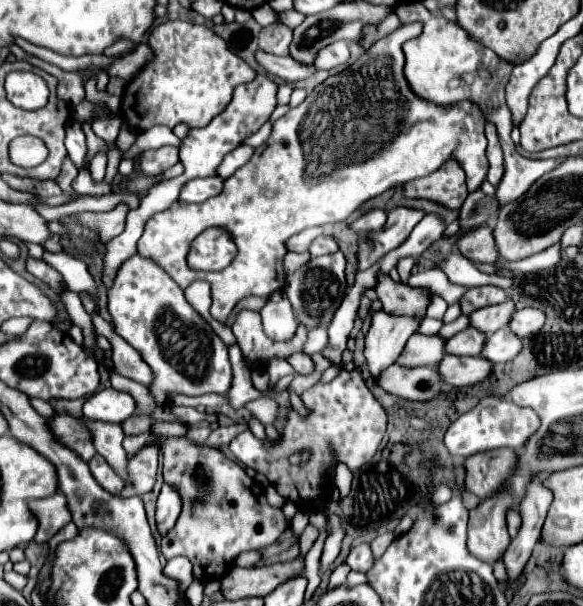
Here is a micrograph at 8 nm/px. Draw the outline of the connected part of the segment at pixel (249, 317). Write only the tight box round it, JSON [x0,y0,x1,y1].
[232,310,310,368]

